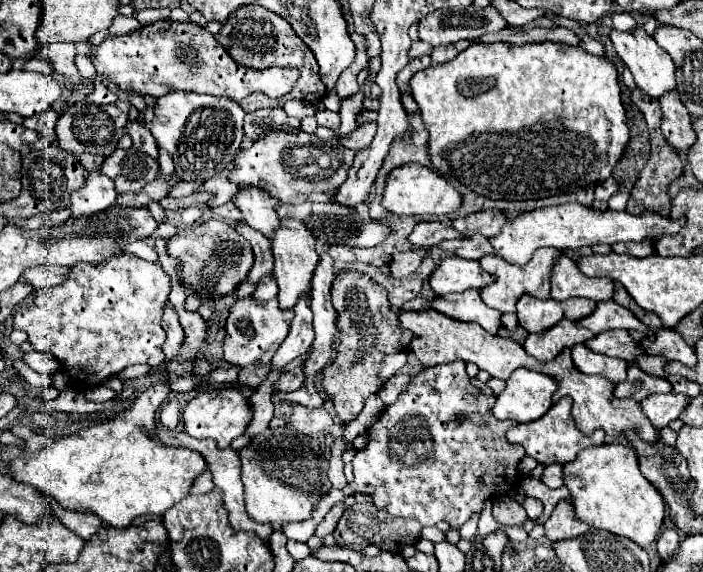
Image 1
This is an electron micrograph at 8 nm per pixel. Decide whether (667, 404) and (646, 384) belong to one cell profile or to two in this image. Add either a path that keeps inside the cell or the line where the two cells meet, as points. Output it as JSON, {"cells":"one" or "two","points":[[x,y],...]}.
{"cells":"two","points":[[640,404],[644,399],[646,399],[646,397],[649,397],[650,395],[666,394],[672,392]]}

